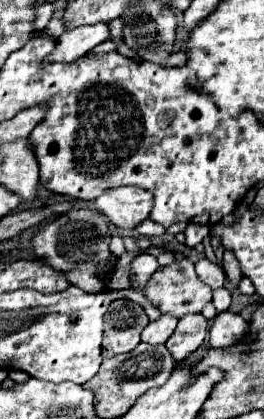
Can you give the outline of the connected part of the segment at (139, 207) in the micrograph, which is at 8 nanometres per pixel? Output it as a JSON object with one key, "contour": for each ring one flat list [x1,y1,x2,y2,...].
{"contour":[[119,187,105,191,105,195,93,201,95,209,101,211,113,225,123,229,135,229,153,209,153,195,141,187]]}

